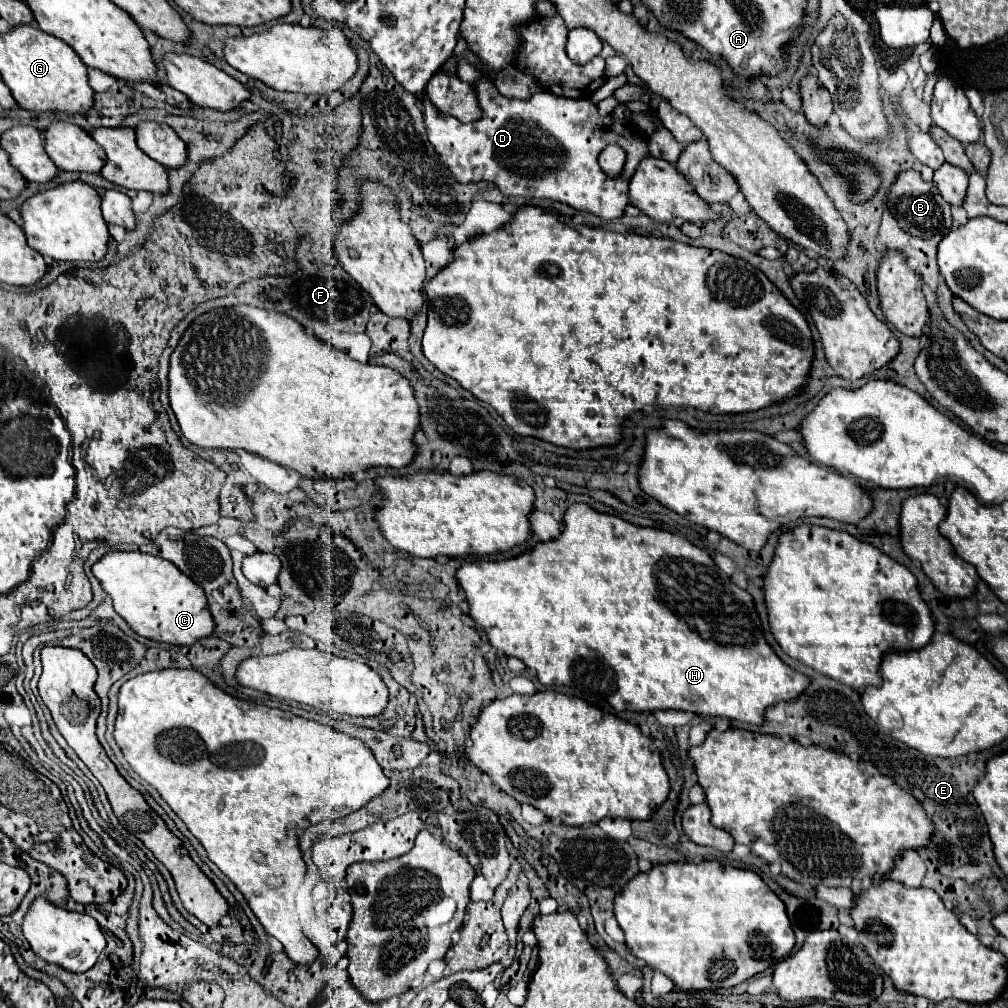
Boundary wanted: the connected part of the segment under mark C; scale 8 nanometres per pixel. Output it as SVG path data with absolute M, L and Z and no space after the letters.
M109 552L93 564L93 574L113 598L117 614L123 616L143 638L191 646L195 640L207 638L215 632L215 620L209 612L203 588L179 572L175 564L159 556L143 552Z

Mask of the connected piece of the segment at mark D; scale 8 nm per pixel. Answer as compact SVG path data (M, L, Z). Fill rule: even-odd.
M481 78L475 84L479 104L483 108L483 118L471 124L463 124L453 116L447 116L439 112L427 96L423 96L423 116L425 116L425 128L429 134L429 142L435 146L439 158L447 164L447 168L453 172L455 180L461 184L469 182L493 182L503 196L515 198L547 198L555 202L563 202L575 210L591 212L603 220L615 220L625 214L625 208L629 202L629 178L633 170L639 166L639 160L643 156L649 156L647 150L647 138L635 132L635 128L627 122L617 120L615 116L601 116L597 112L597 106L587 98L561 98L551 92L537 92L527 100L515 100L505 98L497 92L493 82L489 78ZM607 144L619 144L627 152L627 164L625 172L619 178L609 178L597 164L599 152Z

